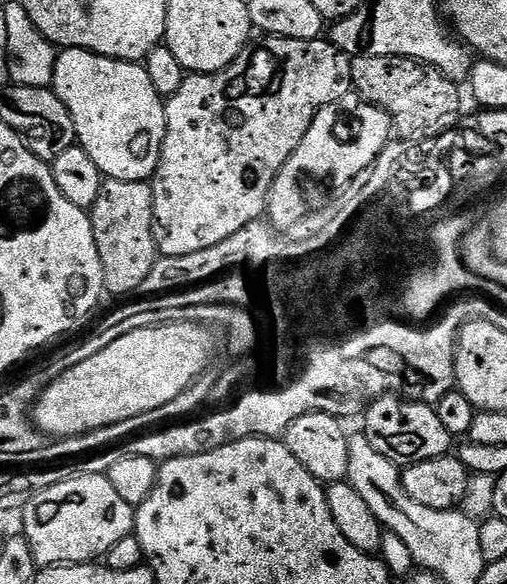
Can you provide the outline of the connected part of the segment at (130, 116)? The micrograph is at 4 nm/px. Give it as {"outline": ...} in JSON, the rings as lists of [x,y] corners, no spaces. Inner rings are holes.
{"outline":[[[66,48],[54,59],[52,89],[56,96],[60,96],[64,108],[72,112],[72,124],[76,124],[78,133],[77,145],[86,149],[96,168],[100,168],[106,178],[137,182],[153,179],[166,135],[166,104],[156,88],[152,88],[145,65],[105,58],[90,50]]]}

